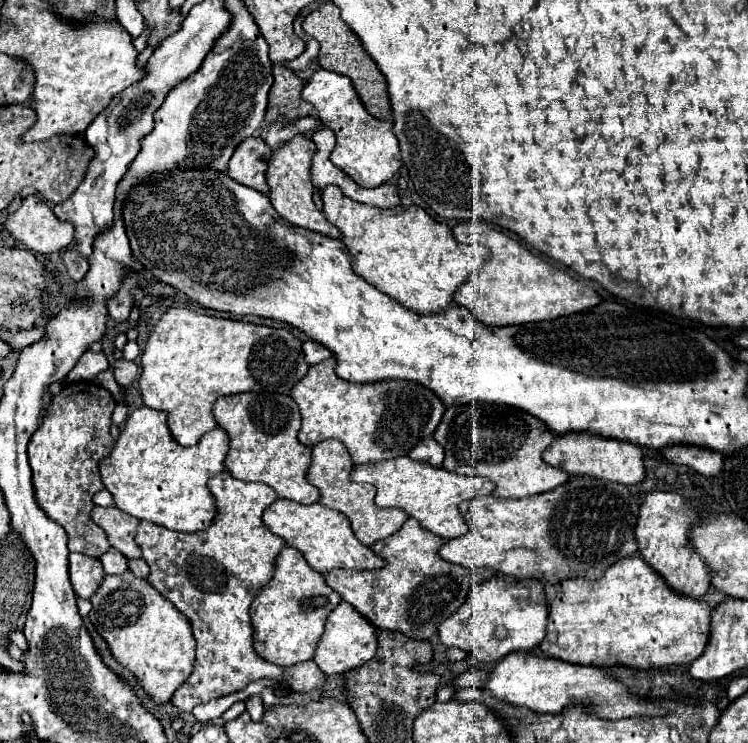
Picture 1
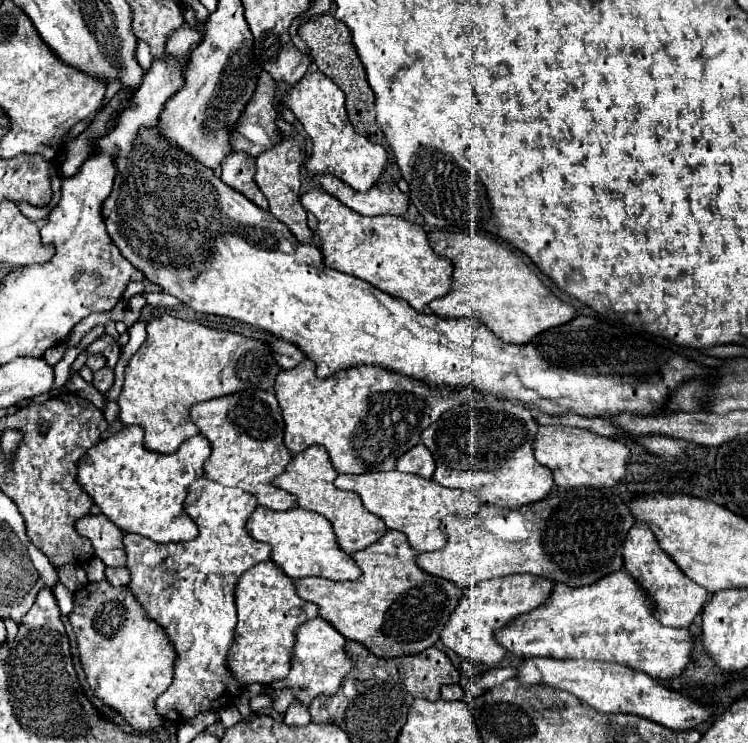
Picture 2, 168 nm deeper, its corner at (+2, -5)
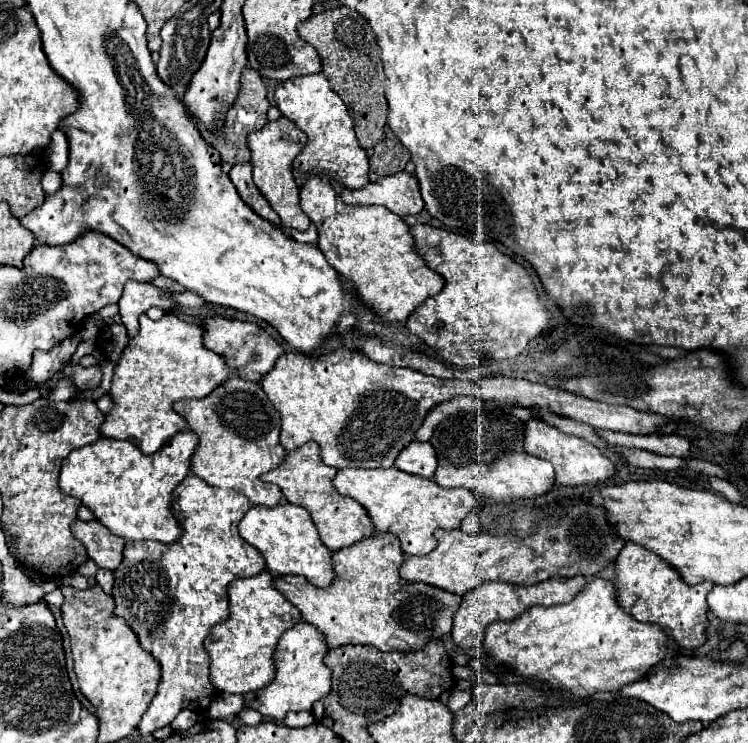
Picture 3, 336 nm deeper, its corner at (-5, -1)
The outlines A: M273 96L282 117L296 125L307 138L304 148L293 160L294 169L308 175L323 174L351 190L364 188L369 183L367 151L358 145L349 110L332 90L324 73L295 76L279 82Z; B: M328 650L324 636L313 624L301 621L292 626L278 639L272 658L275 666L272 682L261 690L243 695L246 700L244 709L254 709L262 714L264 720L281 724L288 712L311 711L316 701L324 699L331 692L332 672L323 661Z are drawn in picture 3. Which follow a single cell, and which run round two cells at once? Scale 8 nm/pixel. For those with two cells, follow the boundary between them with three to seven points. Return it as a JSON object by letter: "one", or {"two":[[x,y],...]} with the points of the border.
{"A":"one","B":"one"}

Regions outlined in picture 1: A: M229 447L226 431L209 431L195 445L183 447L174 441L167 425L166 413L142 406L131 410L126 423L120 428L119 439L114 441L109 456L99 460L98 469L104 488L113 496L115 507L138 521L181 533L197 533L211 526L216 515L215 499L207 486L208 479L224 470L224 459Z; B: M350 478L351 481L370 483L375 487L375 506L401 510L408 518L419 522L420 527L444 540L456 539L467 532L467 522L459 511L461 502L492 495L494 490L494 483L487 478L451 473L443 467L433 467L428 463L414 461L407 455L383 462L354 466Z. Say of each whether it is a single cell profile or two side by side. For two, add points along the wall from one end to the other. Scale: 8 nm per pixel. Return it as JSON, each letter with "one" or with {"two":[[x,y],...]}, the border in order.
{"A":"one","B":"one"}

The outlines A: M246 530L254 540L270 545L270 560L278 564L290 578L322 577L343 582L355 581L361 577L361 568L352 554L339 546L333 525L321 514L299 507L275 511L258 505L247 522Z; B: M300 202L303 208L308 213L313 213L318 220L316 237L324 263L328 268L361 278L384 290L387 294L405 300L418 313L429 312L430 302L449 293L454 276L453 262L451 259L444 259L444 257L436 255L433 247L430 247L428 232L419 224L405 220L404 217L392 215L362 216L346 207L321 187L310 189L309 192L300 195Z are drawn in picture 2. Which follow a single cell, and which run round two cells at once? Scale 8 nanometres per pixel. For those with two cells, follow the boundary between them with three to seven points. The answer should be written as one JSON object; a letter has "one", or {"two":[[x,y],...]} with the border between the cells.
{"A":"one","B":"one"}

